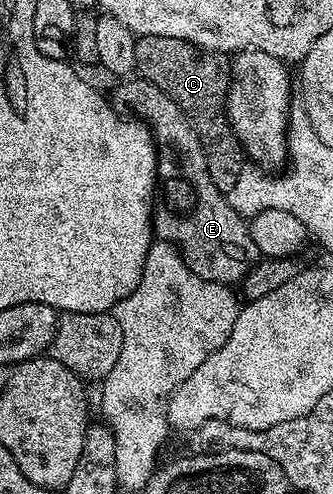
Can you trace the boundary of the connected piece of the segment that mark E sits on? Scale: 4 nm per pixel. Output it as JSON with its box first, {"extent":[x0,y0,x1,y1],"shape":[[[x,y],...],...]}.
{"extent":[108,78,260,286],"shape":[[[126,78],[114,88],[114,93],[109,93],[108,99],[115,108],[119,110],[125,110],[126,107],[131,104],[134,107],[133,115],[137,119],[143,121],[147,128],[150,129],[153,138],[154,146],[158,153],[158,174],[156,177],[156,199],[152,204],[152,232],[157,239],[166,240],[168,243],[173,244],[177,248],[179,254],[182,255],[182,260],[192,270],[192,274],[196,274],[200,278],[205,280],[215,280],[217,284],[225,284],[227,286],[233,285],[235,282],[240,282],[243,277],[247,276],[254,268],[254,265],[258,263],[260,255],[257,250],[256,243],[252,242],[252,237],[249,234],[249,226],[247,221],[242,216],[243,213],[239,209],[231,206],[230,203],[222,194],[212,194],[212,185],[210,183],[210,175],[208,174],[208,162],[204,162],[204,150],[200,146],[200,138],[196,134],[196,130],[190,124],[190,119],[183,114],[180,110],[180,106],[176,106],[176,102],[172,102],[172,98],[168,98],[168,94],[164,94],[164,90],[160,90],[156,86],[152,86],[146,80],[141,78]]]}

